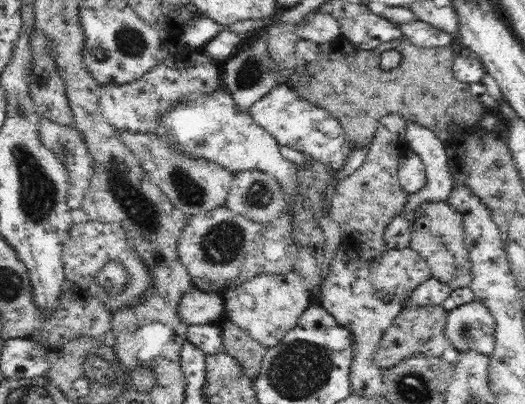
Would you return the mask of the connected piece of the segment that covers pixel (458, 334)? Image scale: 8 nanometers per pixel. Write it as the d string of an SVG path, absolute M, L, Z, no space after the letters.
M482 301L461 304L446 315L445 335L457 352L476 350L483 356L494 351L496 320Z

